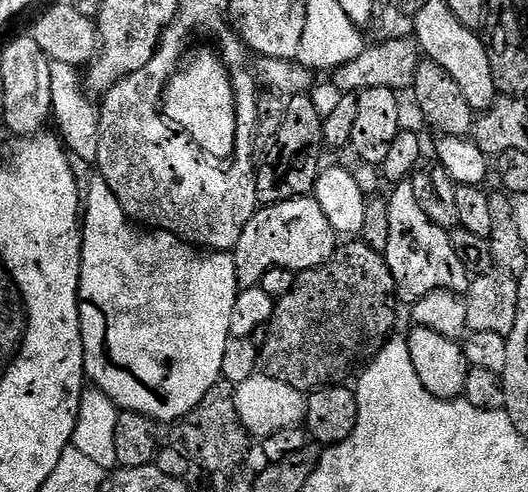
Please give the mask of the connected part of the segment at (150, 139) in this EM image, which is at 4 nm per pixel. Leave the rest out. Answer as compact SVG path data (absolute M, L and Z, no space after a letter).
M169 39L165 47L155 48L151 61L147 61L143 69L126 75L105 92L99 103L97 117L99 153L95 167L134 224L148 225L158 231L172 231L178 239L195 247L229 253L236 247L247 221L251 221L251 217L259 210L257 192L250 189L250 180L248 183L244 179L240 168L226 165L222 160L211 157L211 153L203 153L191 136L166 120L161 110L161 96L165 93L165 84L181 66L185 54L181 39Z

